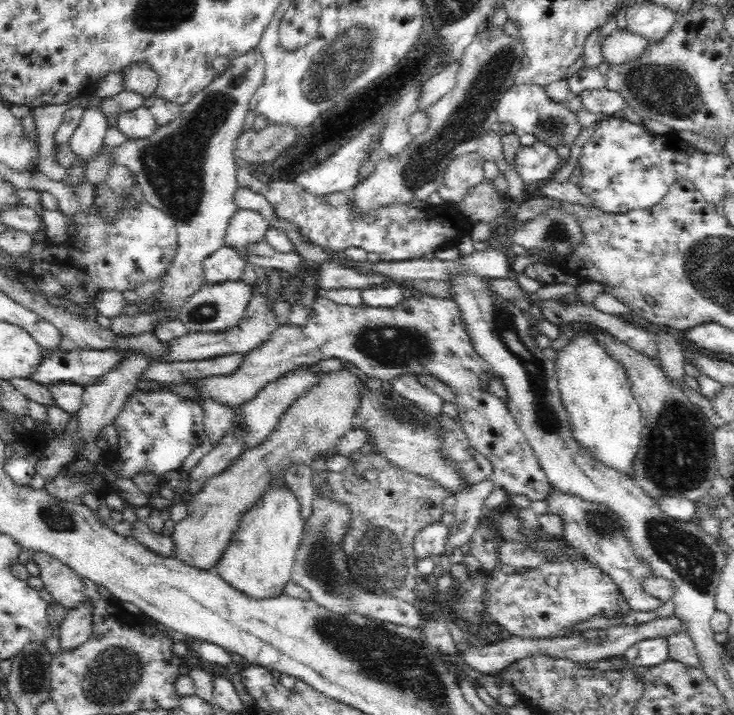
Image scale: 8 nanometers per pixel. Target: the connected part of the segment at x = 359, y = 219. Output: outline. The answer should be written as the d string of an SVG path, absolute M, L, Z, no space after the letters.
M238 167L237 179L239 187L249 188L266 197L280 218L293 222L314 244L341 253L352 246L362 248L371 257L386 262L422 259L426 252L432 254L438 248L457 247L459 240L470 234L475 224L459 209L454 209L451 203L428 203L423 208L415 208L410 202L390 202L363 212L357 208L355 194L349 196L342 191L314 194L295 180L261 182L251 170L244 167Z

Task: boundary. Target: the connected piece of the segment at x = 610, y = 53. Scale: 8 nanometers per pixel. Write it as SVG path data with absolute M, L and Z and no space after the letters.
M616 29L602 42L602 52L606 63L622 66L639 61L647 51L649 40L631 33L628 29Z

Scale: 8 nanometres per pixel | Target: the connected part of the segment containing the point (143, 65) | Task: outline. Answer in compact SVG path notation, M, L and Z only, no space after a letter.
M136 62L124 66L118 75L122 77L124 91L132 91L142 98L154 95L159 85L158 73L147 62Z

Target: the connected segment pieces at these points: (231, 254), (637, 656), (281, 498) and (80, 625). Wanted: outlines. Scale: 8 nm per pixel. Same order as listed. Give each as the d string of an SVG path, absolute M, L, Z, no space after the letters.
M224 245L202 260L200 275L205 285L234 282L240 280L244 267L240 255Z
M662 636L646 638L625 650L622 658L632 667L644 666L650 668L658 666L669 659L666 639Z
M275 477L262 494L256 498L254 506L242 515L238 528L233 532L230 544L225 548L222 558L214 569L226 582L234 588L253 596L254 598L274 598L284 592L286 583L291 580L296 553L298 552L303 532L304 519L302 519L302 506L298 496L286 486L286 480Z
M86 598L69 609L58 630L61 647L76 647L93 636L94 607L93 600Z

